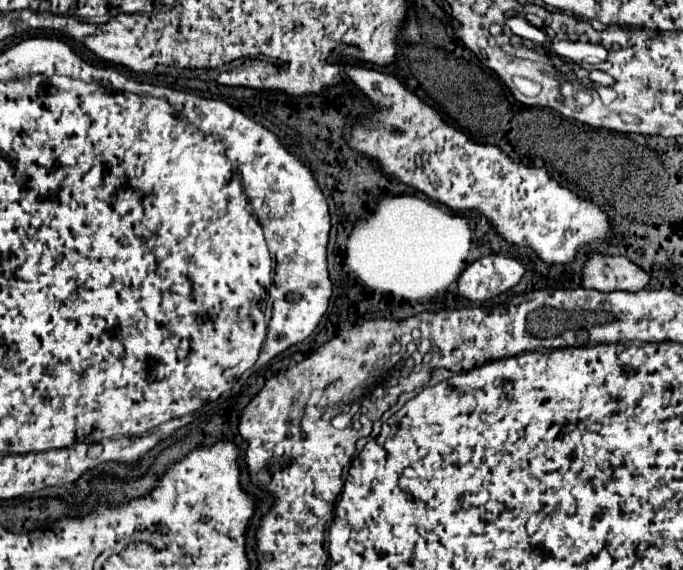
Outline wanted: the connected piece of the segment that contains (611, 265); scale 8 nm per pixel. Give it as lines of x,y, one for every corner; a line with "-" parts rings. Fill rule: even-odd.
589,252
583,264
581,286
595,290
627,290
637,292
647,286
647,274
623,256
605,256

